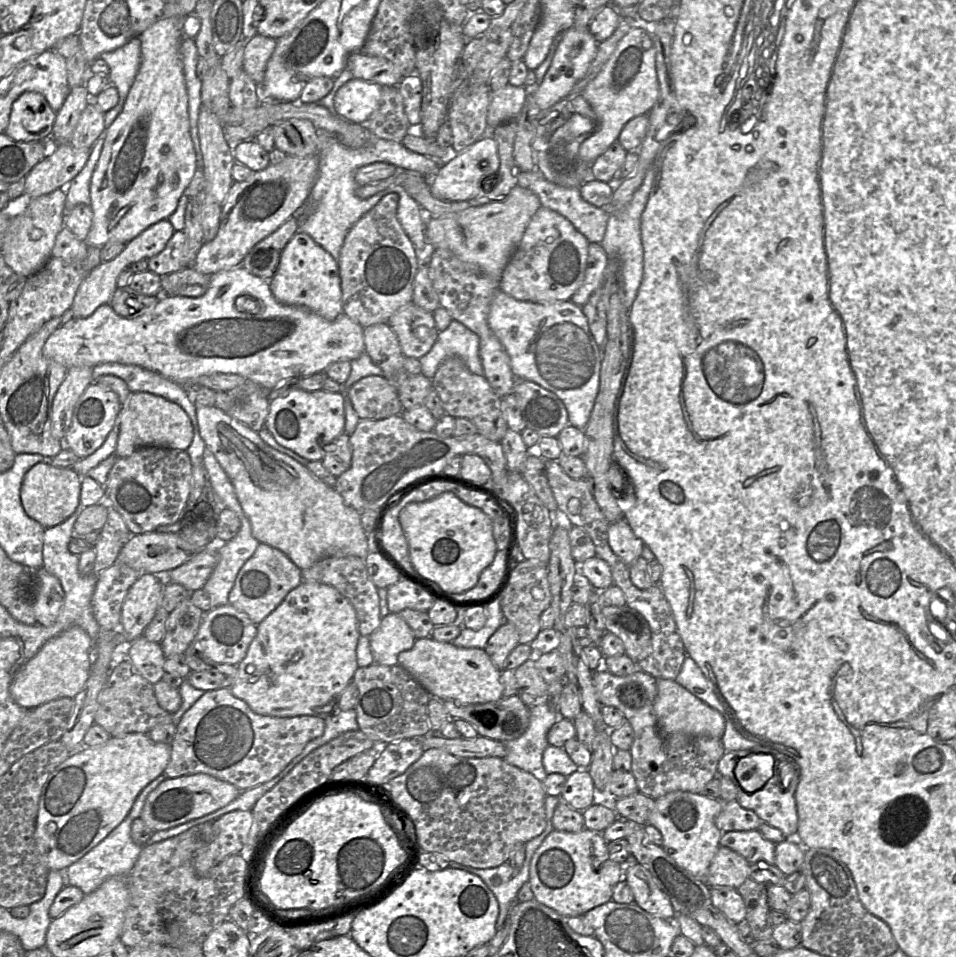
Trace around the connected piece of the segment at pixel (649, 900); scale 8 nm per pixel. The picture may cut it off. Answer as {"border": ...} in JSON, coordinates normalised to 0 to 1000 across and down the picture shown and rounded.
{"border":[[[668,902],[654,905],[652,918],[660,928],[667,947],[680,955],[705,963],[707,955],[702,943],[677,908]]]}

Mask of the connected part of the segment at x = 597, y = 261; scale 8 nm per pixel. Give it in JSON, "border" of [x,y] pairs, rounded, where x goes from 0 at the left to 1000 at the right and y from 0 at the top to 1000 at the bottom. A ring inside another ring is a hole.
{"border":[[[616,254],[611,293],[596,315],[610,321],[618,307],[628,300],[636,276],[637,270],[629,254]]]}

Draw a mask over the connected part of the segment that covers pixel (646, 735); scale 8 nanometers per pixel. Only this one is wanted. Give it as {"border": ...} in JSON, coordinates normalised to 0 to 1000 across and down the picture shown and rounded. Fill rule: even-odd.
{"border":[[[629,697],[620,701],[619,714],[628,736],[647,741],[661,759],[663,773],[659,782],[660,807],[665,814],[667,828],[683,835],[705,827],[732,830],[738,819],[751,811],[751,796],[759,786],[754,772],[715,767],[703,767],[695,772],[690,767],[684,744],[687,727],[685,707],[669,699],[649,707]]]}

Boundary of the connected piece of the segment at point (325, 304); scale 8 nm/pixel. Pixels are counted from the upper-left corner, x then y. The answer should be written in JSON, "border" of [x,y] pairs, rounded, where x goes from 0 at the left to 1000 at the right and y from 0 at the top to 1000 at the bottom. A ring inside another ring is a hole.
{"border":[[[312,240],[294,263],[293,273],[281,299],[295,318],[321,322],[343,335],[359,327],[354,273],[322,245]]]}

